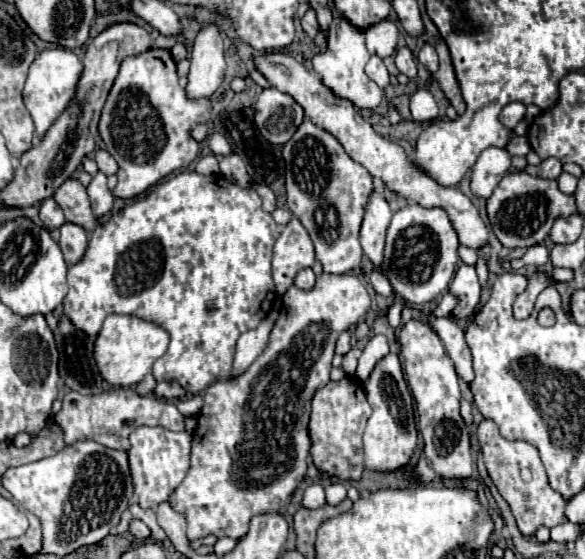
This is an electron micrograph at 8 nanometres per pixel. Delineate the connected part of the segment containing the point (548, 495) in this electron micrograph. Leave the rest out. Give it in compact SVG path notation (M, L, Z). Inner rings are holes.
M484 419L478 425L476 435L478 435L480 447L482 447L484 465L488 469L488 475L494 481L496 489L500 491L500 495L510 505L510 509L512 509L512 513L516 517L516 523L518 523L518 529L522 531L522 535L526 535L526 537L534 535L534 531L540 525L554 527L554 525L562 523L566 503L548 485L548 479L546 479L544 465L540 461L538 449L534 445L526 443L526 441L506 441L498 433L496 423L490 421L490 419Z

